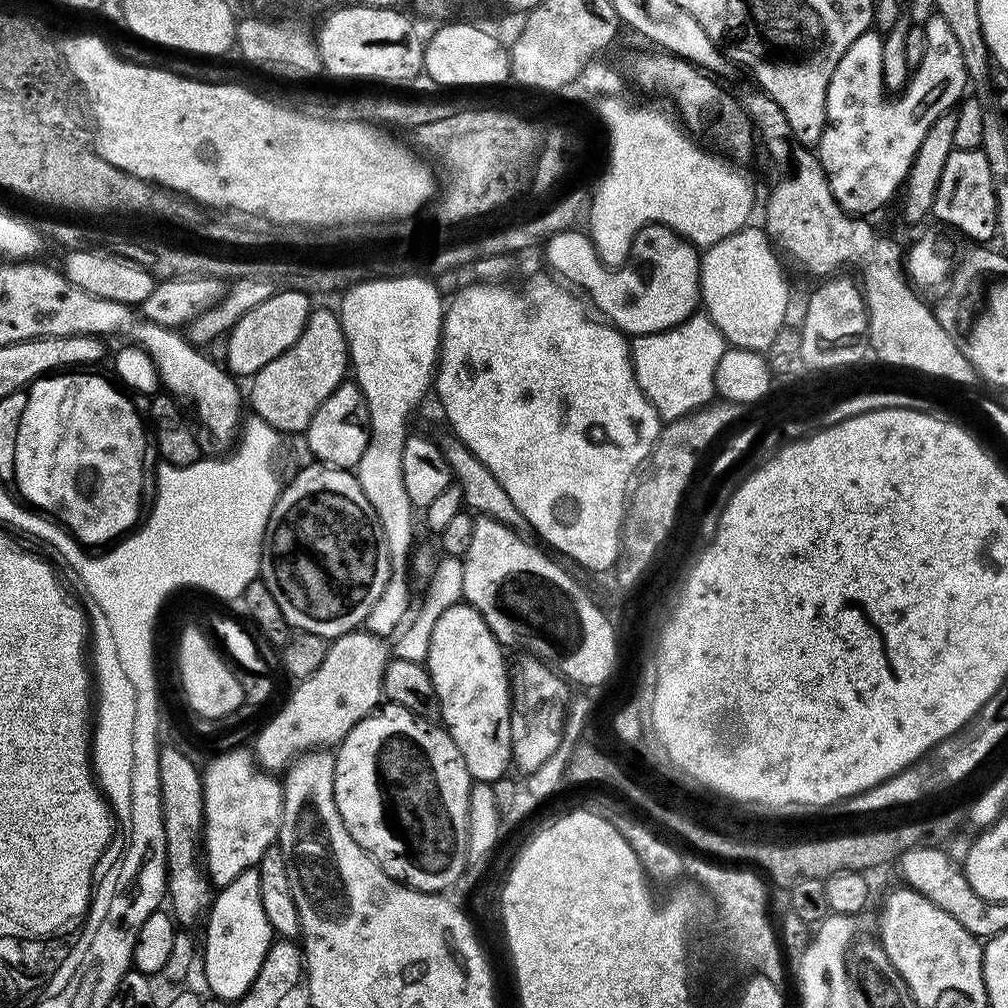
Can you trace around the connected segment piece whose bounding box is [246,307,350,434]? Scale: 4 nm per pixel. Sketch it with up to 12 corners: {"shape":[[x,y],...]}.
{"shape":[[317,307],[298,342],[251,377],[251,411],[304,434],[345,383],[339,315]]}

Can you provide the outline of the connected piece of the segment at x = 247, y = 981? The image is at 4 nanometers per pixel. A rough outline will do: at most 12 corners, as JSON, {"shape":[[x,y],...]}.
{"shape":[[256,868],[215,893],[202,968],[241,1000],[274,939]]}

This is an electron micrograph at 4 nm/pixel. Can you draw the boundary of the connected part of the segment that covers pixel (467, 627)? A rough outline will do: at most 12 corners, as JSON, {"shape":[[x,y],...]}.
{"shape":[[448,608],[426,667],[476,782],[512,764],[510,672],[482,614]]}

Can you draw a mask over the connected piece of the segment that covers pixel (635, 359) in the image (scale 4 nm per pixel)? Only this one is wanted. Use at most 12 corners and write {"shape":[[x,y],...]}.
{"shape":[[692,313],[630,344],[639,388],[661,419],[715,397],[728,343]]}

